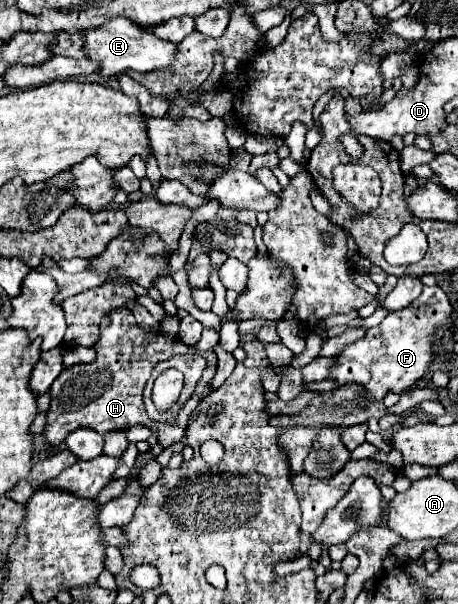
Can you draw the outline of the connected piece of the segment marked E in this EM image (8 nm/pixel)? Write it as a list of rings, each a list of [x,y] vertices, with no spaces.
[[[123,16],[107,18],[105,24],[95,26],[95,28],[85,28],[85,30],[81,30],[81,34],[83,34],[85,58],[99,62],[99,74],[105,80],[117,76],[125,70],[151,72],[157,68],[165,68],[165,66],[169,66],[169,62],[173,62],[175,52],[177,52],[177,44],[157,38],[149,30],[143,30],[141,26],[129,22]]]

